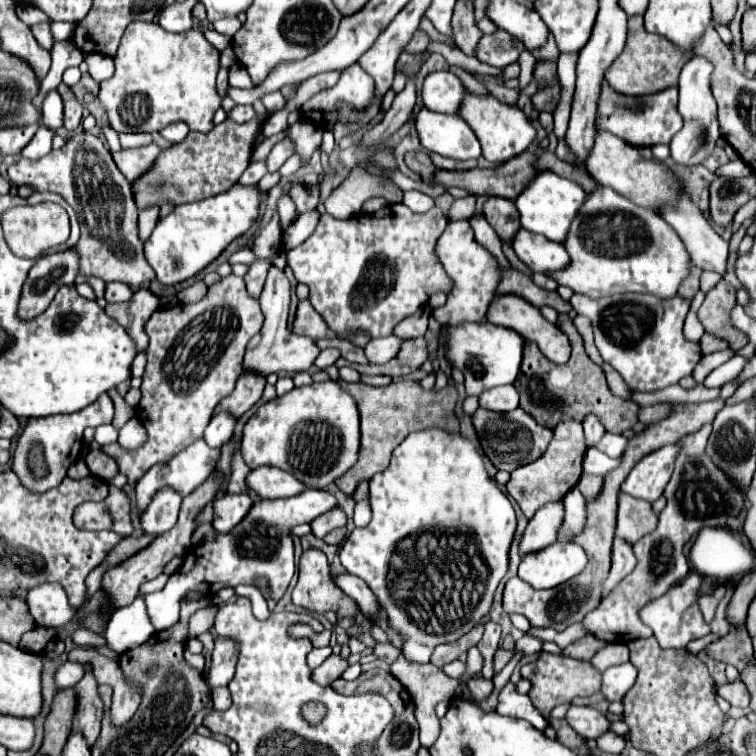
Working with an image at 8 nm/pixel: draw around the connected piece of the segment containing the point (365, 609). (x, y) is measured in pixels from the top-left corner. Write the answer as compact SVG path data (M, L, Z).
M346 572L346 574L338 574L338 576L334 576L332 580L334 580L334 584L336 584L338 588L344 590L344 594L348 594L350 598L354 598L354 600L358 602L362 614L370 614L370 618L374 620L374 616L378 614L380 608L378 608L378 602L376 602L376 598L374 598L372 590L366 586L364 580L360 580L358 576L352 576L352 574L348 574L348 572Z

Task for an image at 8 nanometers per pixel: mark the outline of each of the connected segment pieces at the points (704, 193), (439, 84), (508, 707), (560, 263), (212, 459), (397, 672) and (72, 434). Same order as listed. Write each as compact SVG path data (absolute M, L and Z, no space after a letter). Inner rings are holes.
M668 160L666 164L672 170L676 170L678 174L682 174L694 204L702 210L702 214L706 218L709 218L709 188L712 180L714 180L714 174L710 170L706 170L702 164L698 164L698 166L680 166L680 164L674 164L674 160Z
M432 72L424 80L422 100L432 112L456 114L464 96L462 82L452 72Z
M508 682L508 684L504 686L504 690L500 692L496 712L502 714L502 716L522 718L522 720L530 722L530 724L532 724L534 728L538 728L538 730L544 730L544 728L548 726L548 722L542 718L542 714L532 706L530 698L518 694L512 682Z
M522 228L514 236L512 248L524 264L542 274L562 270L570 262L570 256L560 242L550 242L548 238L542 238L540 234L530 234Z
M200 438L200 440L196 440L192 446L188 446L184 452L180 452L178 456L174 456L170 462L158 464L158 466L150 468L150 470L146 472L146 476L144 476L144 478L138 482L138 486L136 486L136 508L138 508L138 514L144 514L146 506L152 502L154 494L156 494L160 488L164 488L164 486L170 486L172 490L178 490L178 494L188 496L196 486L200 486L200 484L212 474L212 470L216 468L218 458L220 458L220 450L210 448L210 446L204 442L204 438Z
M400 654L398 660L390 664L390 672L394 674L394 678L398 678L398 682L402 682L402 686L406 686L406 690L414 698L416 720L420 724L420 744L426 746L426 748L430 748L436 742L438 734L440 734L440 722L438 722L438 716L436 716L434 708L444 698L452 698L454 692L456 692L456 688L460 686L460 682L454 680L454 678L450 678L450 676L446 676L432 662L428 662L428 664L412 664L412 662L406 662L404 654Z
M102 394L102 398L98 398L98 402L92 402L90 406L74 412L74 414L60 414L60 416L46 416L46 418L32 418L28 420L28 424L24 426L20 438L18 438L18 446L14 450L14 456L12 456L12 472L18 474L22 486L26 486L30 492L46 492L54 486L58 486L64 476L66 476L66 470L70 468L70 464L74 464L78 460L78 454L80 454L80 444L82 444L82 432L92 426L100 426L100 424L110 424L114 418L114 404L112 400L108 398L108 394ZM38 442L42 444L44 448L44 454L46 454L46 462L50 466L50 472L46 478L42 480L36 480L32 474L30 474L30 468L28 468L28 452L32 448L32 444Z

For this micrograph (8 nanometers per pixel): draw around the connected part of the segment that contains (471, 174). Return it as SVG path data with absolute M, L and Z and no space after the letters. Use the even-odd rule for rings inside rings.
M522 152L518 158L510 158L510 162L504 162L496 168L474 168L468 172L446 172L436 170L432 180L436 184L442 184L446 188L458 186L462 190L468 190L476 196L502 196L508 200L514 200L522 186L530 182L530 178L538 172L534 170L536 156L530 152Z

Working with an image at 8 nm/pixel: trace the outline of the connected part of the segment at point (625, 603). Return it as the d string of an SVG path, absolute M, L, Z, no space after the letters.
M706 424L702 430L688 434L678 440L680 452L676 458L674 474L670 482L664 488L666 496L666 508L658 516L658 526L654 532L646 534L634 544L634 552L638 558L636 568L608 594L596 610L586 614L582 624L590 634L604 642L632 642L638 638L650 638L652 630L644 626L638 618L638 610L662 596L670 590L670 586L686 578L690 572L688 558L684 554L684 546L690 542L694 534L698 534L706 526L726 526L724 520L736 518L744 508L744 490L738 490L726 474L720 474L720 470L710 462L706 456L706 442L712 432L712 426Z

